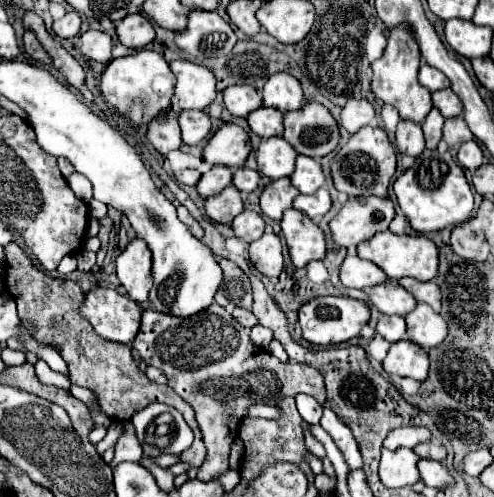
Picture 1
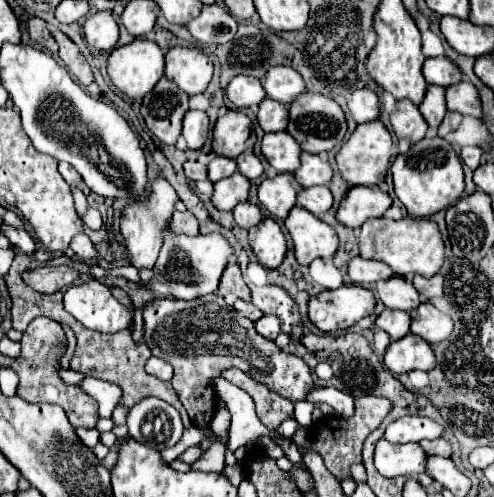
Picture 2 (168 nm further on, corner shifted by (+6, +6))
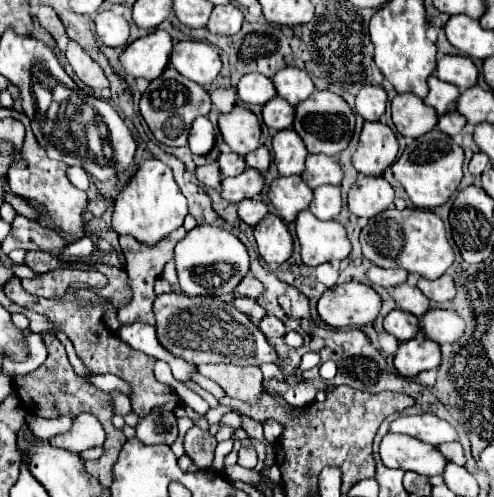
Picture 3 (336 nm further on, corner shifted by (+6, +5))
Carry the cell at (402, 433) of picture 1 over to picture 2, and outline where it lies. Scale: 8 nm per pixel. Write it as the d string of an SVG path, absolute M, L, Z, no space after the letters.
M407 415L393 421L387 431L385 439L391 443L419 443L423 439L437 439L443 435L443 427L429 417L415 417Z

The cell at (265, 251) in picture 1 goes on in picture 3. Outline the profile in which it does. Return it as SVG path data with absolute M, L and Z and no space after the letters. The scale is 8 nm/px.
M267 214L255 226L253 234L259 246L259 254L267 264L283 264L291 258L293 238L277 214Z

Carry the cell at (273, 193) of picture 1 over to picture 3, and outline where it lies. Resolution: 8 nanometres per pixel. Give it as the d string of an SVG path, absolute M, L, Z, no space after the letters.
M281 176L271 182L267 198L285 222L293 222L297 214L311 204L313 192L305 186L301 176Z

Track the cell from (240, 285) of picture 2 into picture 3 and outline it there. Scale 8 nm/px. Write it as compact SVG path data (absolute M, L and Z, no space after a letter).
M245 276L241 282L239 282L239 286L235 288L235 292L239 294L239 296L247 296L247 298L257 298L257 296L261 296L263 294L263 284L259 282L259 280L255 280L253 276Z

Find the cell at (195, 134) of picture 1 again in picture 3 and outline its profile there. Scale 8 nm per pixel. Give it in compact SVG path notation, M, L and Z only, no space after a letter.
M207 116L195 118L189 130L189 148L193 154L207 154L215 144L215 130Z

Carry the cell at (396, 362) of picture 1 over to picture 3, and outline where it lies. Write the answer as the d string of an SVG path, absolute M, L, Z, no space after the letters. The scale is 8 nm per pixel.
M421 334L419 338L411 338L399 344L399 350L395 354L395 370L405 378L413 378L423 370L433 370L439 364L441 364L439 346Z

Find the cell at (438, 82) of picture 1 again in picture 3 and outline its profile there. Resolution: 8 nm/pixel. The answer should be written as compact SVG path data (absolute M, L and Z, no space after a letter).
M439 56L435 76L449 84L455 84L459 90L467 90L477 84L477 68L471 58L465 56Z

